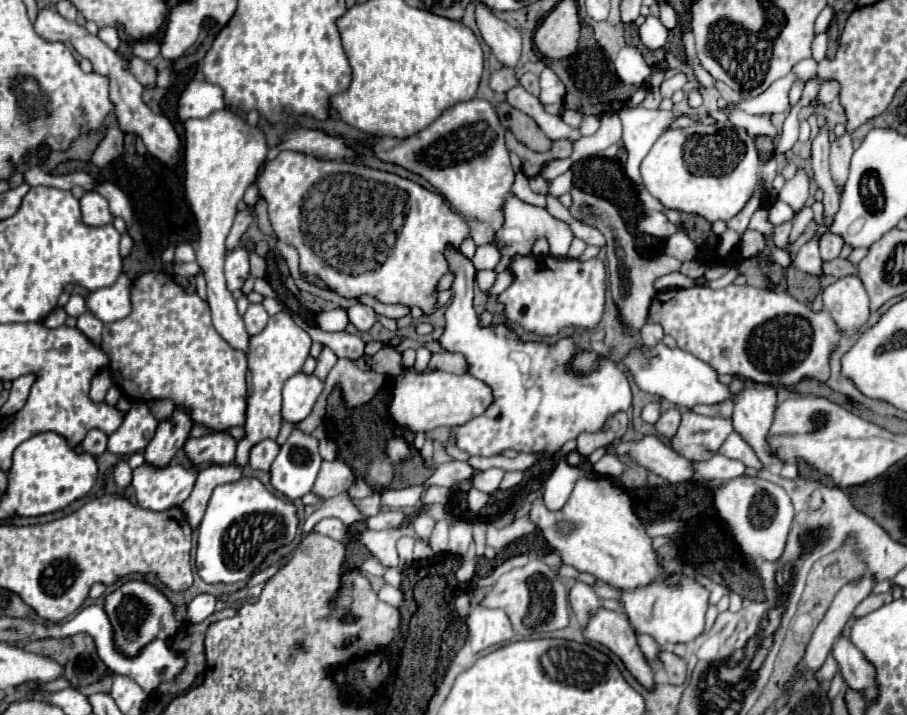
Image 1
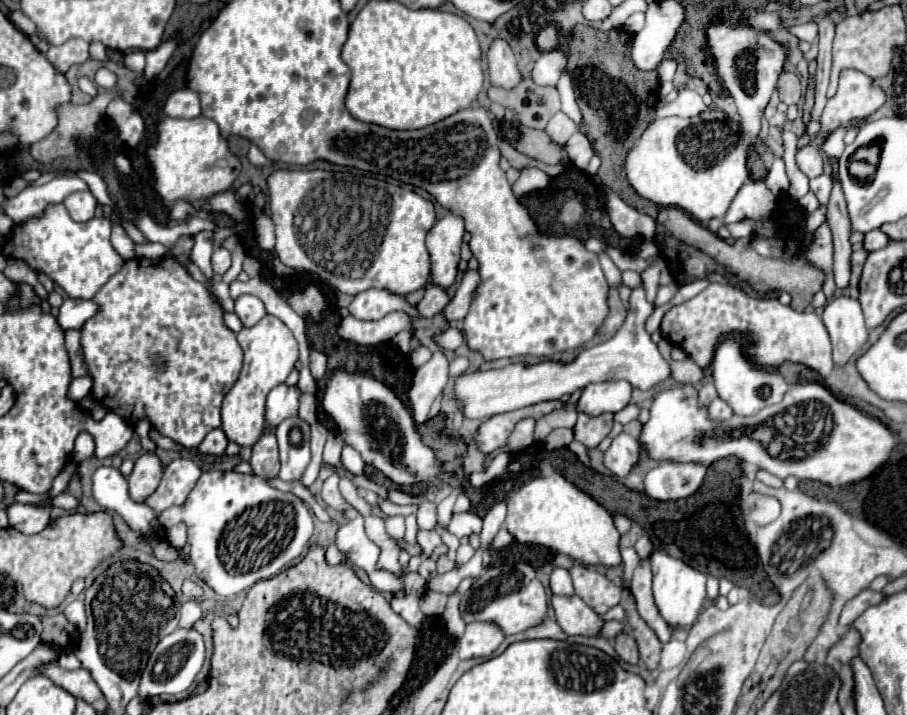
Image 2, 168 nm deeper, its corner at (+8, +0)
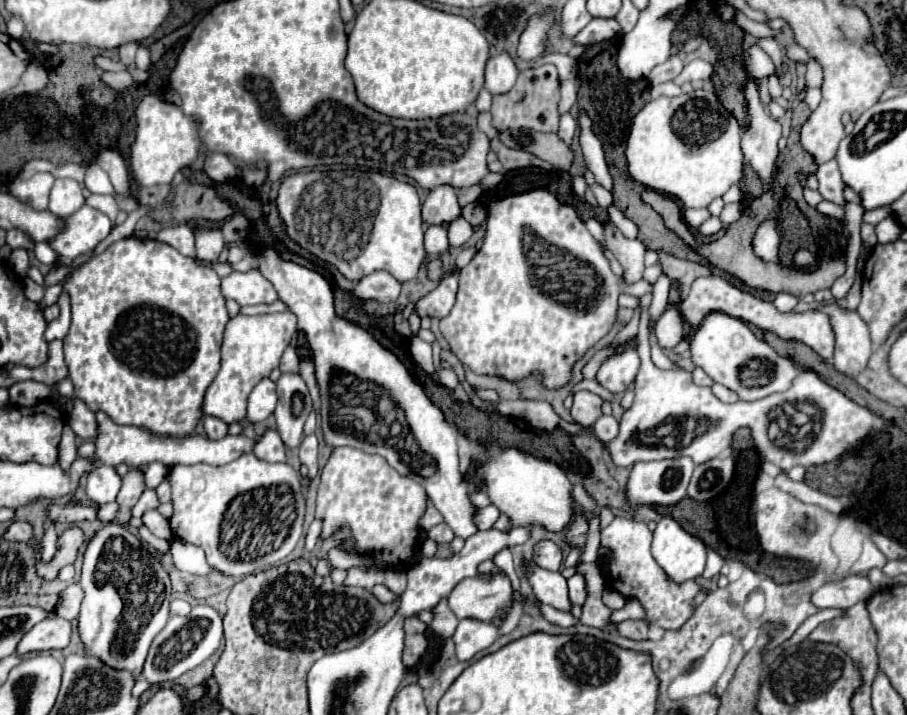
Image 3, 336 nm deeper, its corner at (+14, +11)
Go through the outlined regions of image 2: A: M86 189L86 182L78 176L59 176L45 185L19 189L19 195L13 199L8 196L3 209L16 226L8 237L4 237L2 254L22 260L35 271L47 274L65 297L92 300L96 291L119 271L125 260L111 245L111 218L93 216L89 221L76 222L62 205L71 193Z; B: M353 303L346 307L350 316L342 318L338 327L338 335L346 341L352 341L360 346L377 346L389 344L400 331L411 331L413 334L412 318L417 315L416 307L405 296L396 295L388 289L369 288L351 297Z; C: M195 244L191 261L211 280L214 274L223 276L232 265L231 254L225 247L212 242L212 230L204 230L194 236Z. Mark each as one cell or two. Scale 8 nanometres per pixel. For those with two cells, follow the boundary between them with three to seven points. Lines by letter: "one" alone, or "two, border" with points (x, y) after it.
A: two, border (61, 203), (49, 205), (41, 217), (30, 218), (16, 226)
B: two, border (350, 316), (362, 319), (375, 319), (391, 311), (403, 310), (412, 317)
C: two, border (215, 245), (210, 257), (210, 265), (214, 273)

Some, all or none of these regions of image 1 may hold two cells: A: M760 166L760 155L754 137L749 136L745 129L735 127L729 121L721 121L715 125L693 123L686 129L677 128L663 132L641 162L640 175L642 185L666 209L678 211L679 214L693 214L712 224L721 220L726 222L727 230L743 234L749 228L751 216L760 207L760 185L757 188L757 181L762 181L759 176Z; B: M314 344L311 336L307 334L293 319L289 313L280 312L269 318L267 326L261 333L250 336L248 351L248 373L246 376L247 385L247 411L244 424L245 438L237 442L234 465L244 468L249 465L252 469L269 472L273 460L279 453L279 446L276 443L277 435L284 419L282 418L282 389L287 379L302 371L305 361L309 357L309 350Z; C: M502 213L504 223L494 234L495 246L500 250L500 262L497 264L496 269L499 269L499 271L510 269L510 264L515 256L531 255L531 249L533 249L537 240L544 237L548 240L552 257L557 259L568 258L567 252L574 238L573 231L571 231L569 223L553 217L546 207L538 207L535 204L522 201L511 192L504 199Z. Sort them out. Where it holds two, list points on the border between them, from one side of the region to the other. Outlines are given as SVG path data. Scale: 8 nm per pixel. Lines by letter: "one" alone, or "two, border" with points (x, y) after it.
A: two, border (758, 191), (748, 199), (736, 214), (725, 221)
B: two, border (275, 440), (264, 438), (257, 442), (248, 451), (248, 464)
C: one

